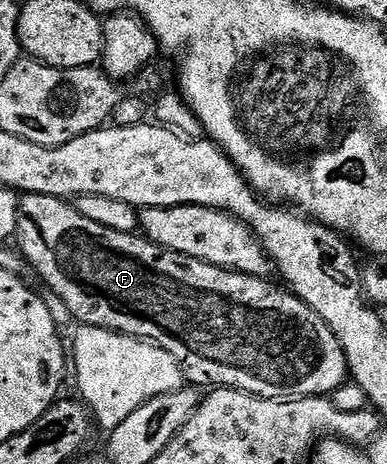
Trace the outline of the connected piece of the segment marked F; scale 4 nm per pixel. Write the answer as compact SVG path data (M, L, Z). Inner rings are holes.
M22 194L18 204L18 233L16 235L16 246L20 251L25 265L30 266L36 273L42 277L42 282L47 291L55 293L64 300L68 306L68 312L71 313L73 321L83 326L95 326L111 330L117 334L127 334L129 338L141 338L145 341L154 343L164 352L168 352L173 358L178 359L182 366L182 372L185 381L191 387L203 388L229 388L231 390L243 390L249 394L255 394L261 398L321 398L323 396L333 395L336 388L340 388L348 381L348 367L346 357L340 348L340 340L320 320L304 300L300 300L295 294L290 293L289 289L281 285L273 286L273 281L241 274L235 270L225 270L219 266L208 264L204 260L196 260L192 256L184 256L180 252L165 250L164 247L156 245L145 236L139 236L137 233L125 234L116 232L112 228L104 228L104 224L96 224L92 220L87 220L85 216L80 216L77 205L69 201L44 196L43 194Z

